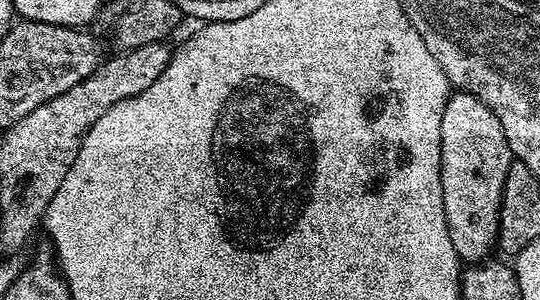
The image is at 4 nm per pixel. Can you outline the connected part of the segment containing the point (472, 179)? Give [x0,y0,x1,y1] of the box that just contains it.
[440,91,512,265]

